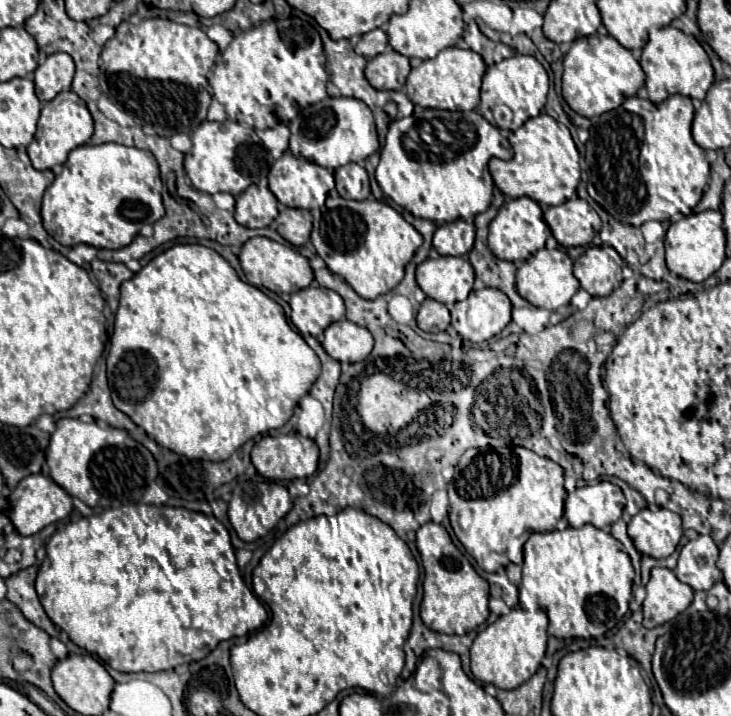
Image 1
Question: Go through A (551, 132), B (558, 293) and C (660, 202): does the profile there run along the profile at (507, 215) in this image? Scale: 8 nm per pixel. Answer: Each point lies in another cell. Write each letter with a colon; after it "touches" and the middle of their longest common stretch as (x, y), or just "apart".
A: touches (529, 198)
B: touches (532, 254)
C: apart

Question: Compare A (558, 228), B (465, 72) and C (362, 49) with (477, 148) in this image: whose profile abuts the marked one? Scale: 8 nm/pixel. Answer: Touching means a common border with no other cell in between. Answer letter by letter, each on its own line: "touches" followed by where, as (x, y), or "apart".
A: apart
B: touches (445, 109)
C: apart

